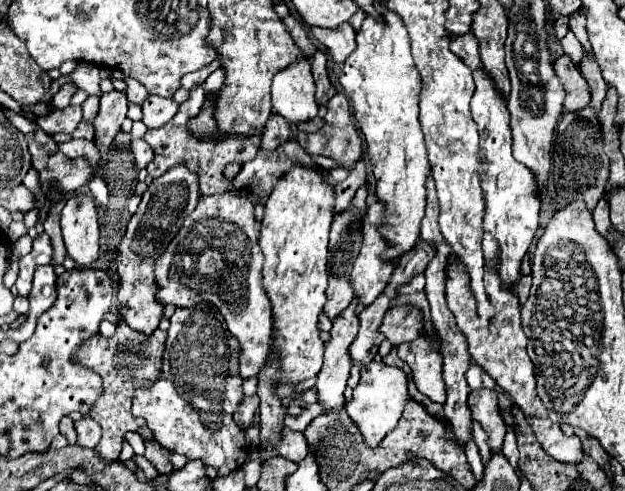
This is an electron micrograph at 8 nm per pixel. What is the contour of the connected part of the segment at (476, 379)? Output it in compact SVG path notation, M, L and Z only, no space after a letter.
M473 363L467 371L467 383L471 389L481 389L481 387L489 387L489 389L495 389L495 383L493 383L493 377L485 375L483 367L479 367L477 363Z

